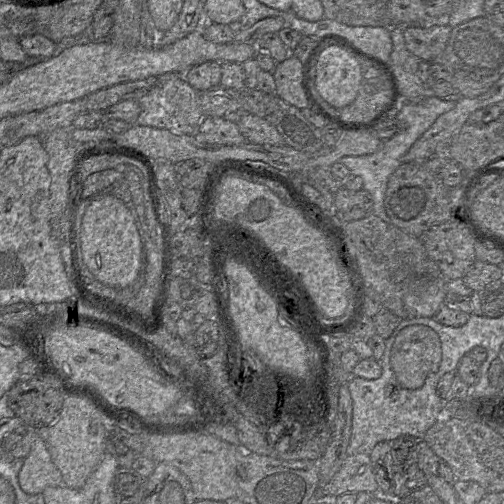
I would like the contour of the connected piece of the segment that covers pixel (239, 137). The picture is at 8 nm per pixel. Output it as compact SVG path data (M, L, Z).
M205 116L194 135L199 141L210 144L239 145L246 141L234 119L216 116Z

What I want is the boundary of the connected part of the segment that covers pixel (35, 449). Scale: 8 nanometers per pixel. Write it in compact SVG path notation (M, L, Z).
M43 437L33 442L19 471L18 481L27 494L42 494L47 487L62 485L62 475L53 463Z

